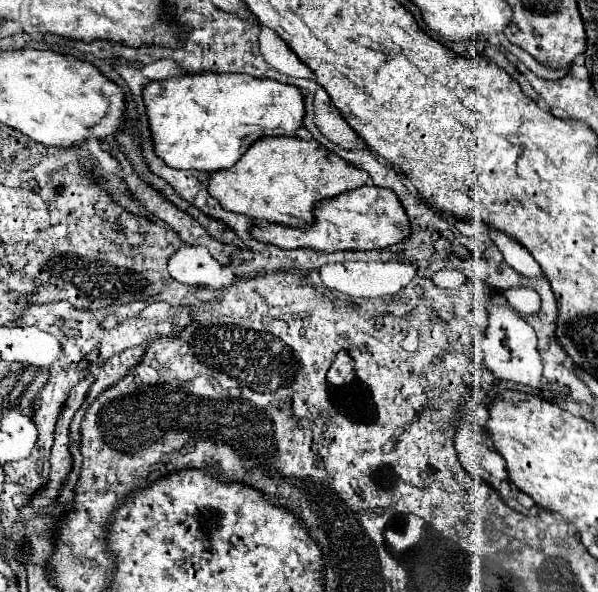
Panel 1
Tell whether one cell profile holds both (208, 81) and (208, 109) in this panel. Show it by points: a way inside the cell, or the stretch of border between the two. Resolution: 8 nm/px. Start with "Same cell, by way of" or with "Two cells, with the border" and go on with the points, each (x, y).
Same cell, by way of (209, 96)

